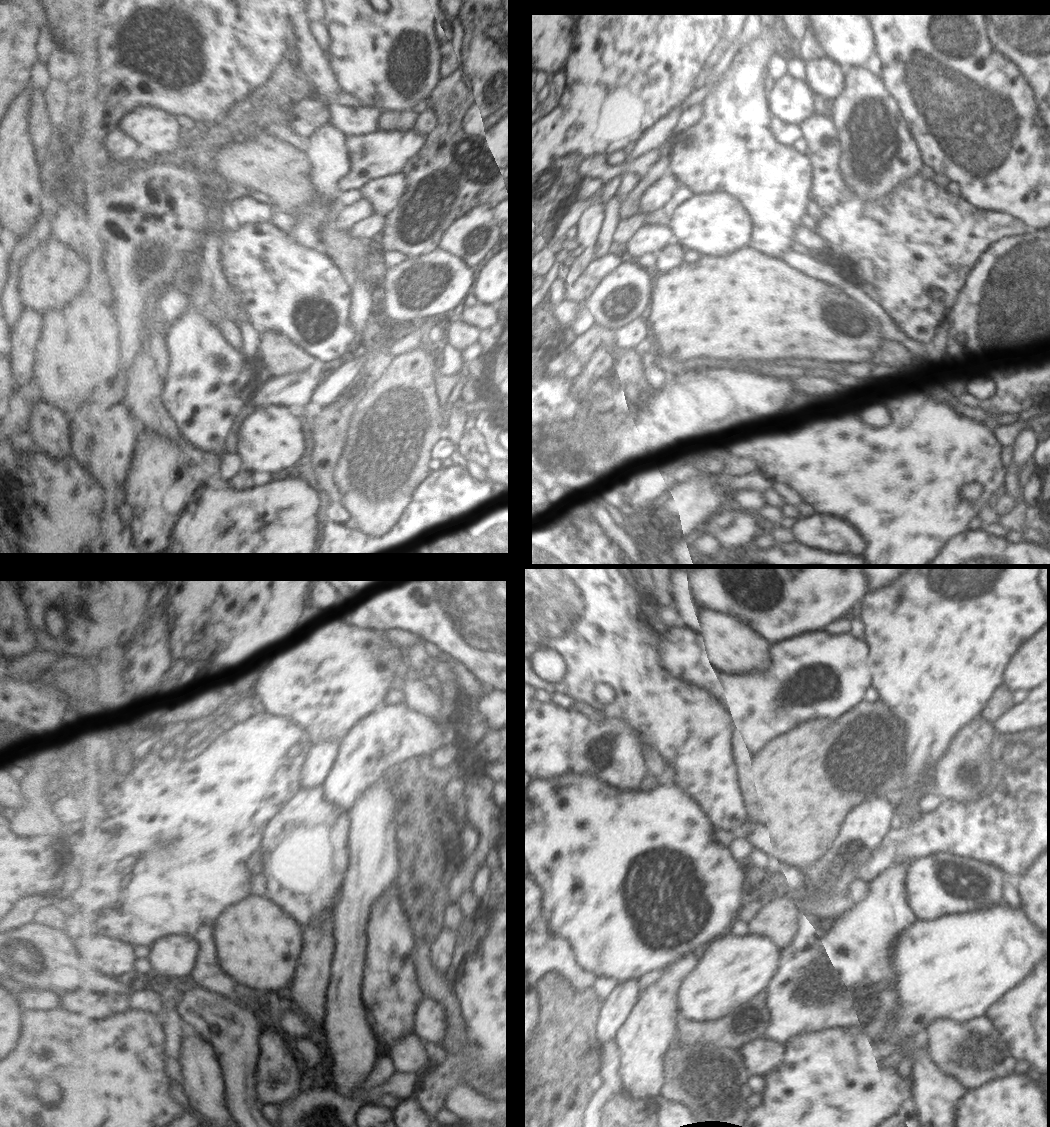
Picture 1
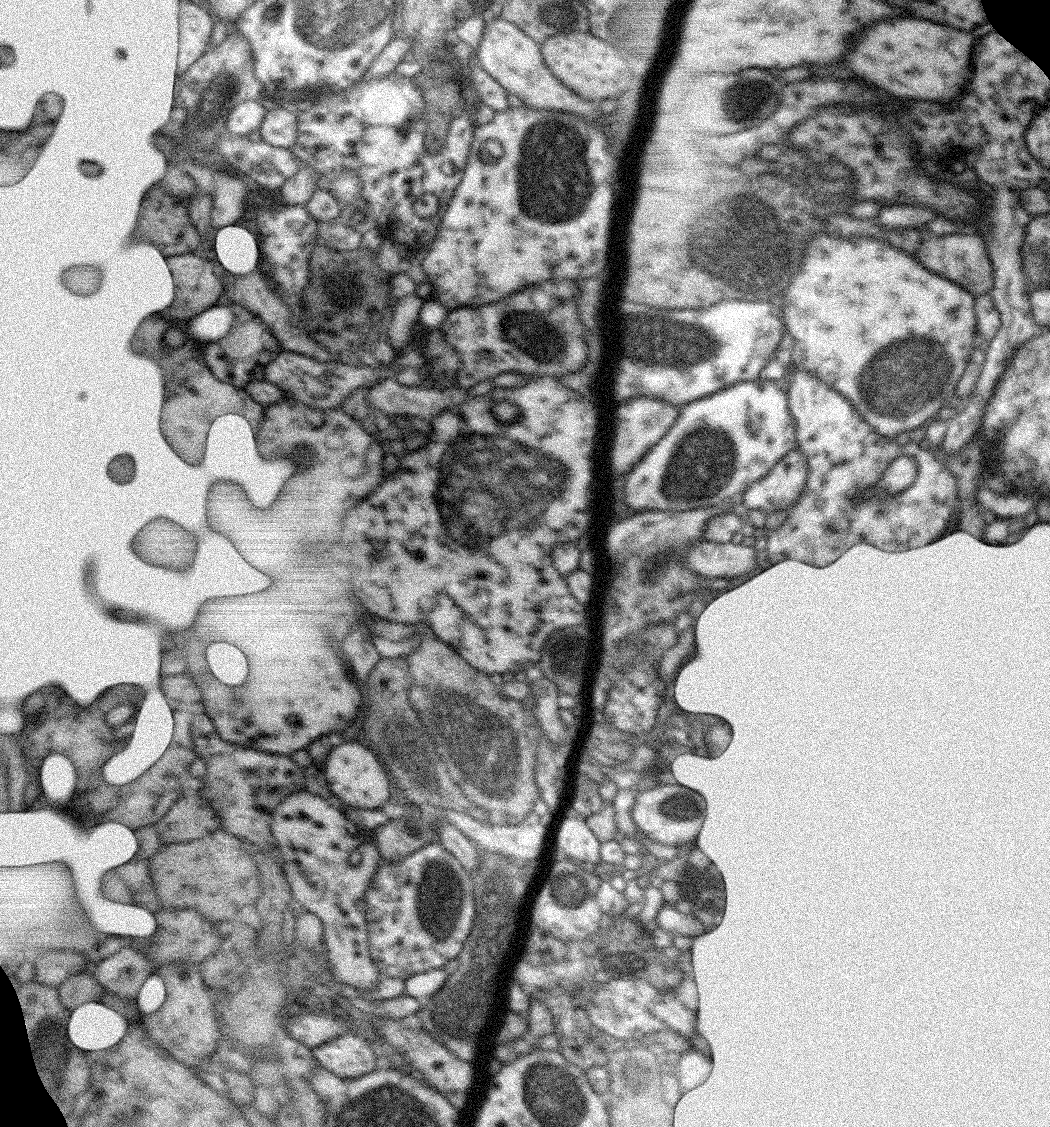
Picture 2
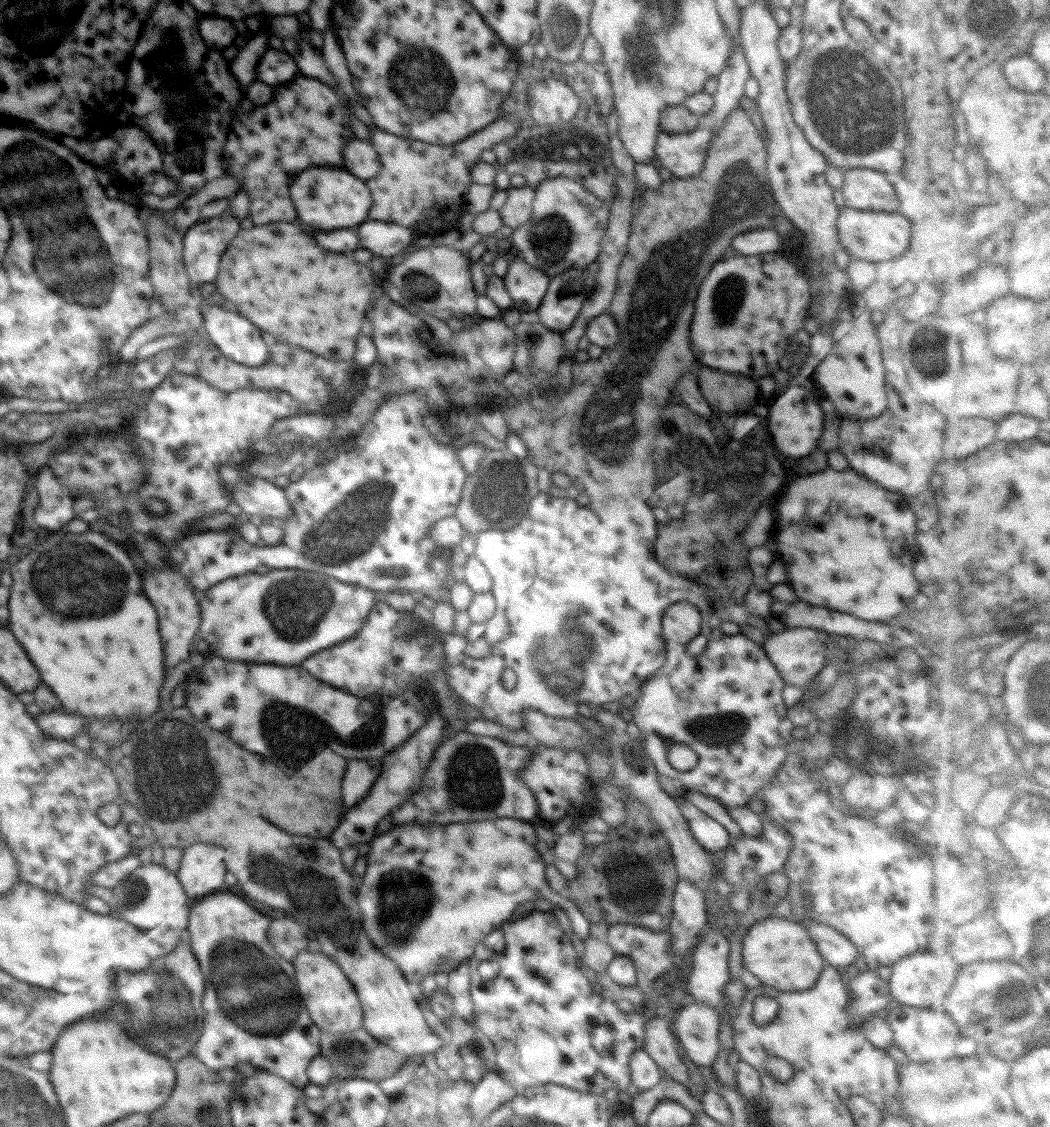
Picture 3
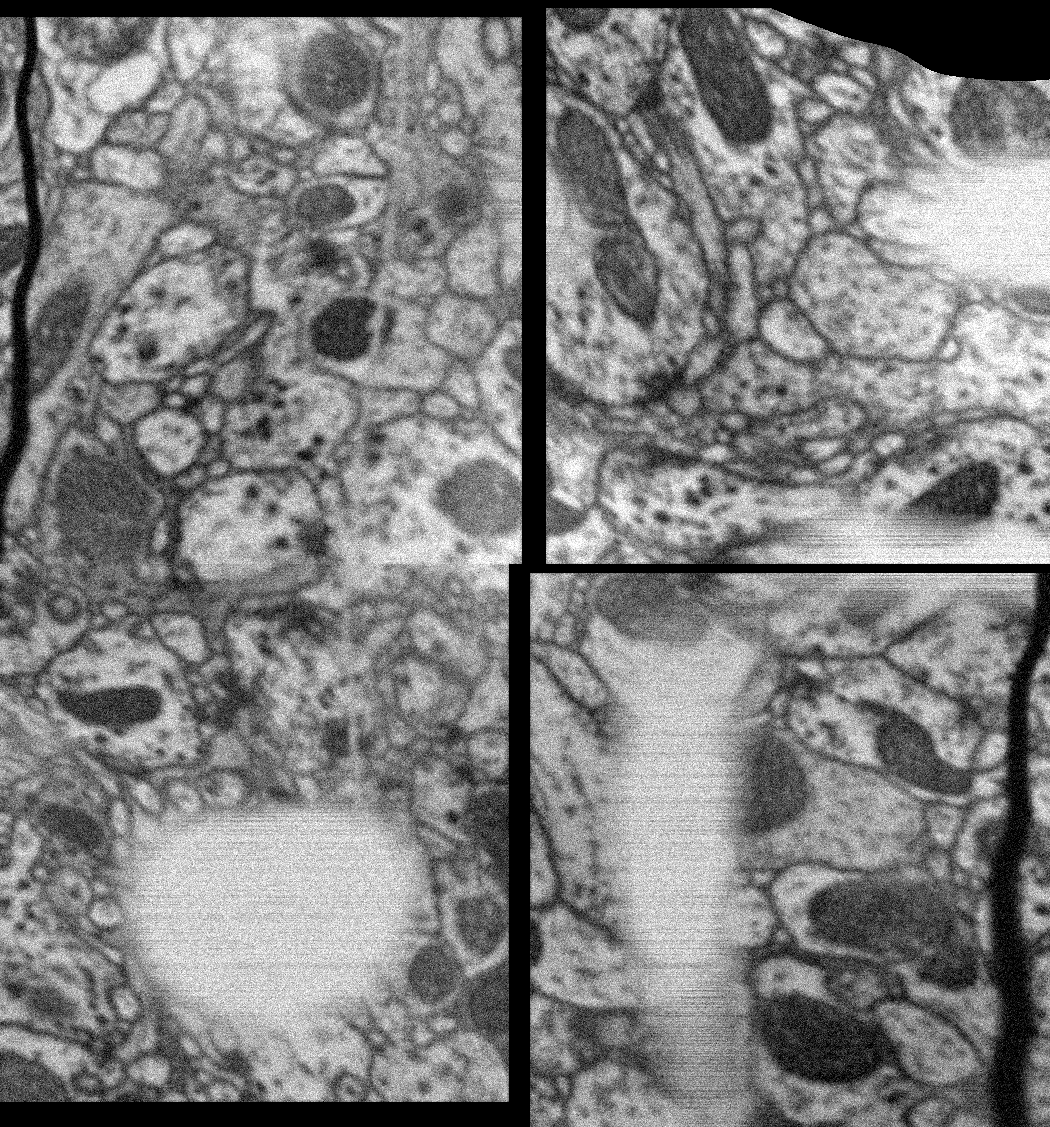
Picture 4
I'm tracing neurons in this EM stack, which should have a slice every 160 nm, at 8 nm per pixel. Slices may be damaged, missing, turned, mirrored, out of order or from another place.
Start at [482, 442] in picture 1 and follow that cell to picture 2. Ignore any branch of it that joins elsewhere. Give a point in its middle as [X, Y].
[546, 692]

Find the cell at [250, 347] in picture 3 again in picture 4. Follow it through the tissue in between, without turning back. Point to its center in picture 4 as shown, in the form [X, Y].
[782, 326]

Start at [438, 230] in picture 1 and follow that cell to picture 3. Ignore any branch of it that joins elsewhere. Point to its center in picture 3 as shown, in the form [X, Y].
[581, 149]

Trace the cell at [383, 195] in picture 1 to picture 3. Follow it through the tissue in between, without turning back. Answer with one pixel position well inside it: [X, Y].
[656, 61]

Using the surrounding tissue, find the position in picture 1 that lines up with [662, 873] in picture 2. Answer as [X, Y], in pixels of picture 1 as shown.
[585, 249]

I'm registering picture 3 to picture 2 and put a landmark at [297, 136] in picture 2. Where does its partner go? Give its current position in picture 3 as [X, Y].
[624, 1060]

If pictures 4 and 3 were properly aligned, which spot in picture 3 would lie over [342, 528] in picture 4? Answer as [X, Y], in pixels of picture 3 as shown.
[936, 547]

